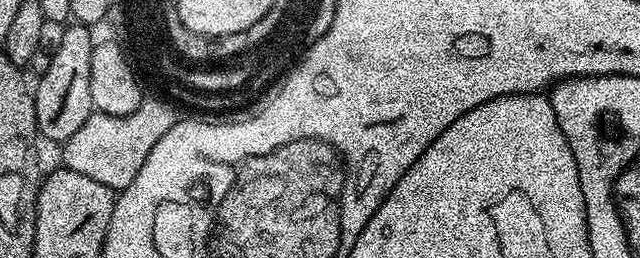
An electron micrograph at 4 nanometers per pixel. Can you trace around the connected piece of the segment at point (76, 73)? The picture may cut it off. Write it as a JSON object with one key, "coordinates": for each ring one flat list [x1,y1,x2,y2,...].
{"coordinates":[[69,23,65,25,63,40,59,42,59,47,55,50,55,55,51,59,51,67,36,78,33,98,35,99,35,115,37,116,37,132,42,138,56,143,64,143,87,123,87,119,95,112,93,100,91,99,91,55,95,37,92,37,90,26]]}

